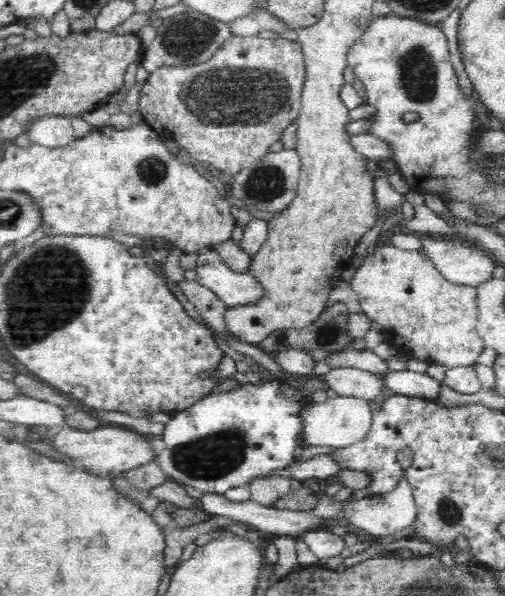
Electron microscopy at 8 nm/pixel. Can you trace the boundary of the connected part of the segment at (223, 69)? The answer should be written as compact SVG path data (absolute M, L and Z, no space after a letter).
M232 34L221 46L212 59L204 61L204 63L197 63L196 65L182 66L170 66L163 65L158 69L155 69L145 81L140 98L138 100L138 109L140 111L144 121L146 121L150 127L153 127L157 133L167 138L173 139L181 149L187 151L188 155L204 165L212 165L220 171L224 171L225 174L236 175L238 171L251 167L254 163L259 162L269 152L268 149L276 143L282 137L284 129L294 122L298 115L300 115L301 109L301 94L304 86L304 77L306 77L306 62L304 62L303 47L300 46L300 42L291 42L285 38L261 38L257 36L240 36Z

